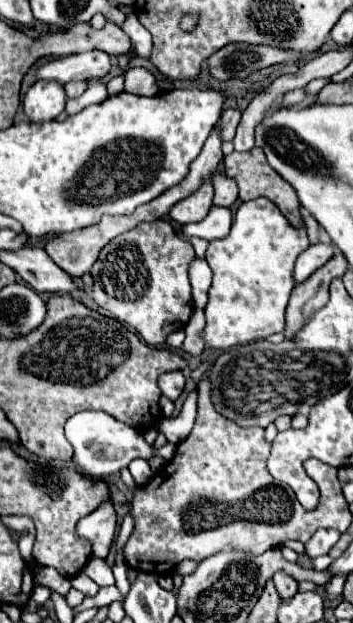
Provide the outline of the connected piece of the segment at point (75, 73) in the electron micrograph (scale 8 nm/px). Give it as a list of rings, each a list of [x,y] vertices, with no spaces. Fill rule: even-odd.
[[[87,51],[79,55],[67,55],[37,69],[39,79],[69,83],[103,79],[111,69],[111,58],[103,51]]]

